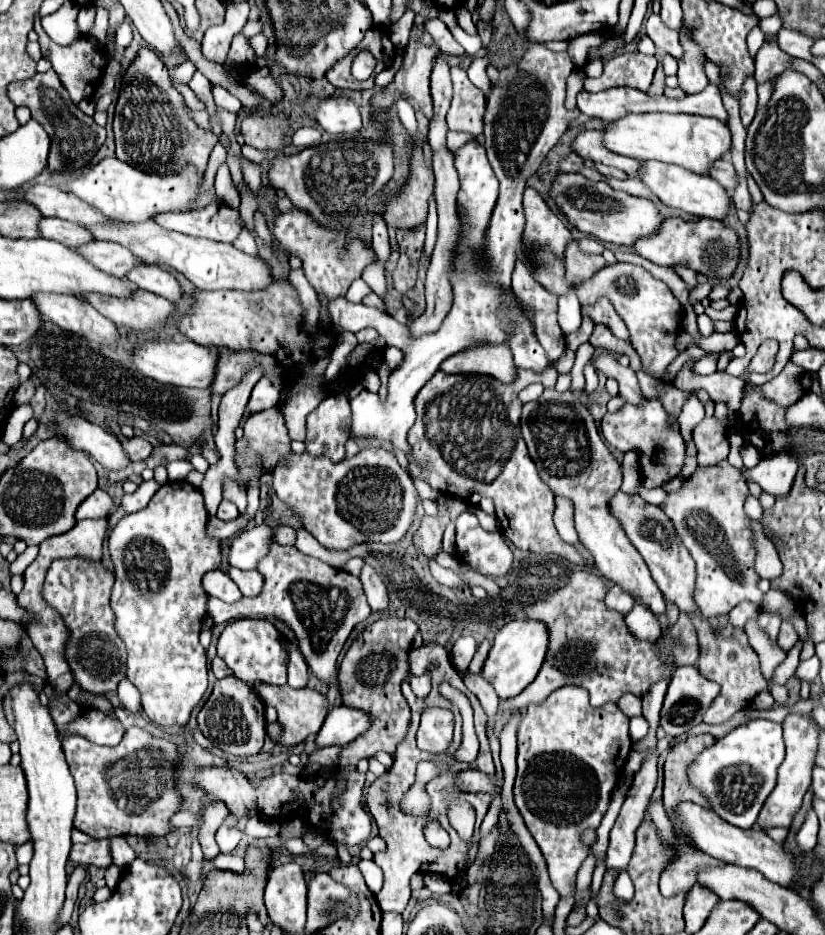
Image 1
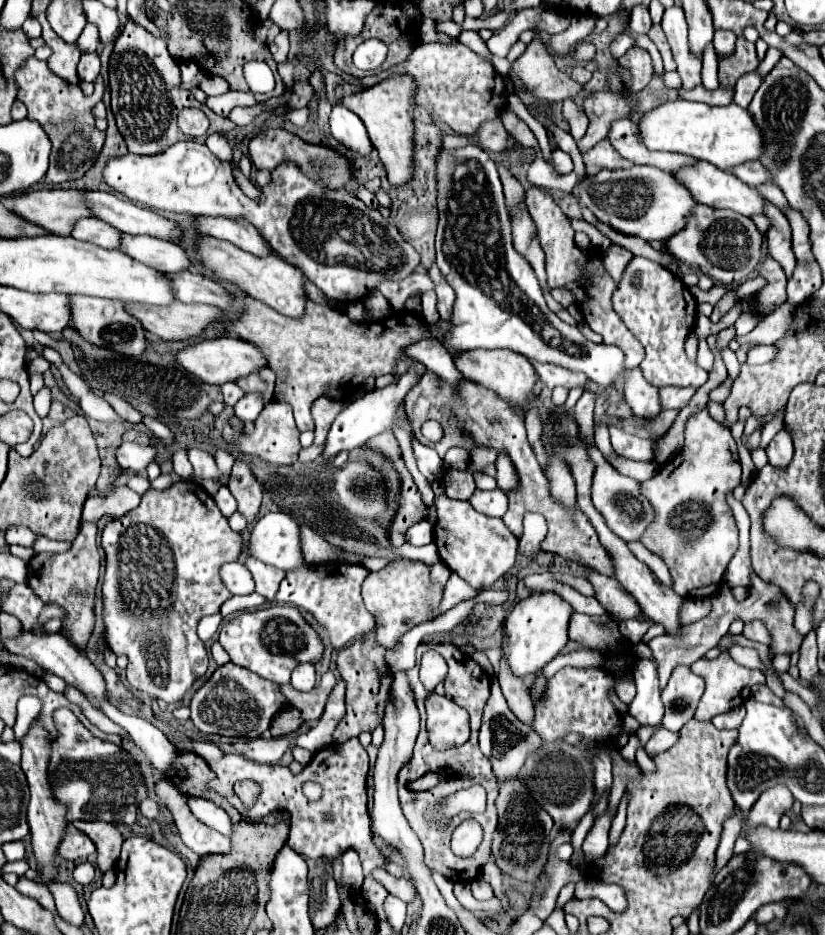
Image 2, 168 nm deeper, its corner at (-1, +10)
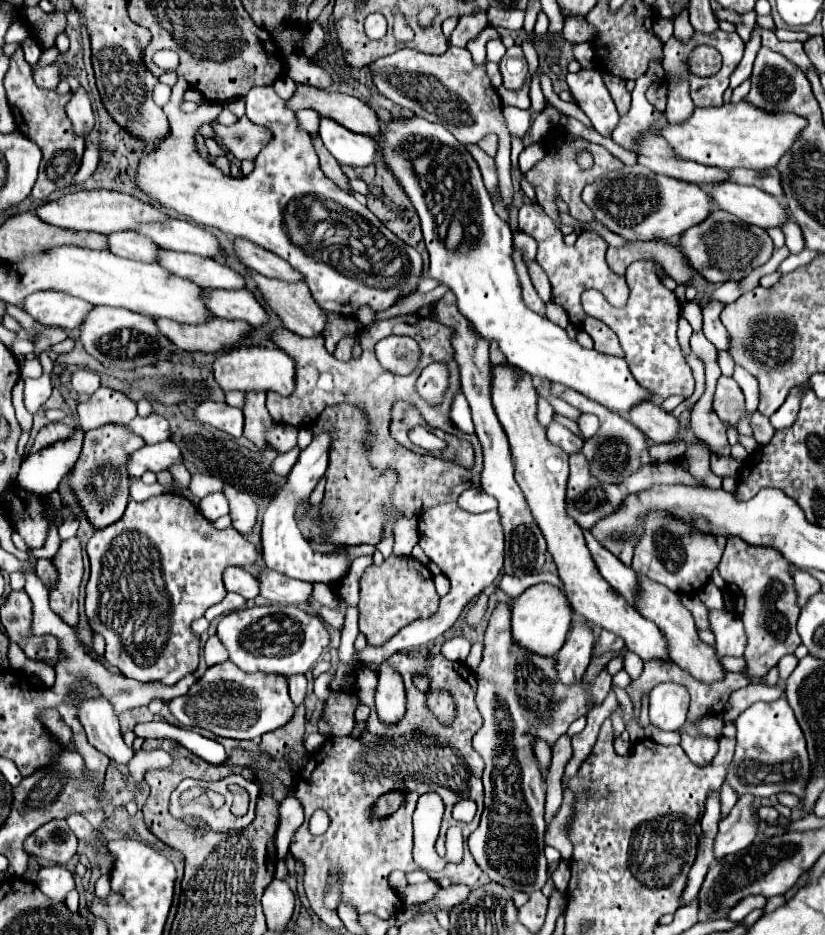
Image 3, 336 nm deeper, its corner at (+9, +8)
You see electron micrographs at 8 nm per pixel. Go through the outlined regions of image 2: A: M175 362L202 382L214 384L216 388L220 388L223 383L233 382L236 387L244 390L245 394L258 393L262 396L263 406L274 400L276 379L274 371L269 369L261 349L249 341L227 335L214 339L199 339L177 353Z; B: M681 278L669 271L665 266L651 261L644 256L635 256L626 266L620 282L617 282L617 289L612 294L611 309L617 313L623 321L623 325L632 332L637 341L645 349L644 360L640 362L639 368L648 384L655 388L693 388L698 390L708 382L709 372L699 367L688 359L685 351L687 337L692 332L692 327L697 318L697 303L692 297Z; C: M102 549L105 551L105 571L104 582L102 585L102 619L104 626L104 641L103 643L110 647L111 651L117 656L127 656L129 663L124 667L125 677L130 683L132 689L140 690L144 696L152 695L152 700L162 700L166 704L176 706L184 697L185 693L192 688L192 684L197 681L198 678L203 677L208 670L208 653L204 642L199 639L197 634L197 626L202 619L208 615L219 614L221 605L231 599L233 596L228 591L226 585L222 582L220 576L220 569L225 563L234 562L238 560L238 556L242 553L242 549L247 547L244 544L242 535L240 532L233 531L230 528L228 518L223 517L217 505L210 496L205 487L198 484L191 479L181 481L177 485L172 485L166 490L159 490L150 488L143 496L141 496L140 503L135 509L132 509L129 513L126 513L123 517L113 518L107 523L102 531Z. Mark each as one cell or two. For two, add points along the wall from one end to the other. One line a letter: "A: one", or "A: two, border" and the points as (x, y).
A: two, border (267, 366), (258, 372), (237, 379), (234, 383)
B: one
C: one

